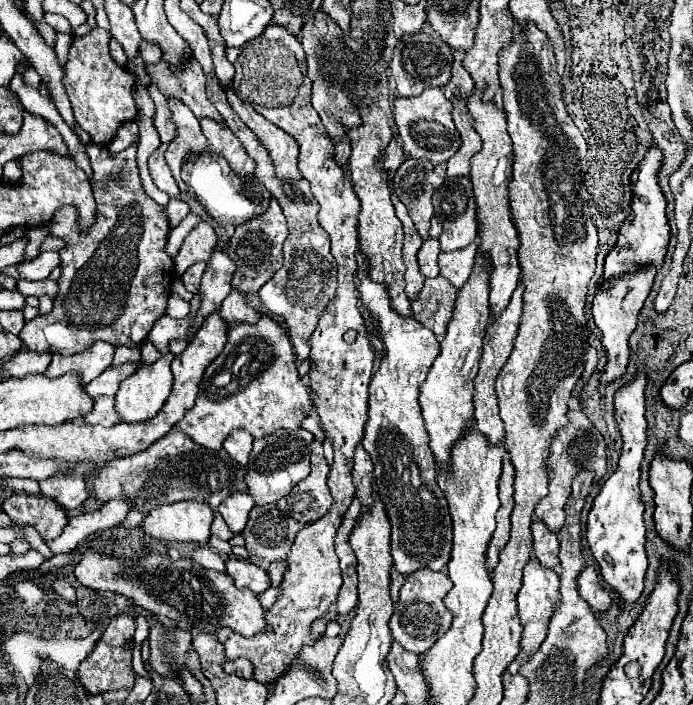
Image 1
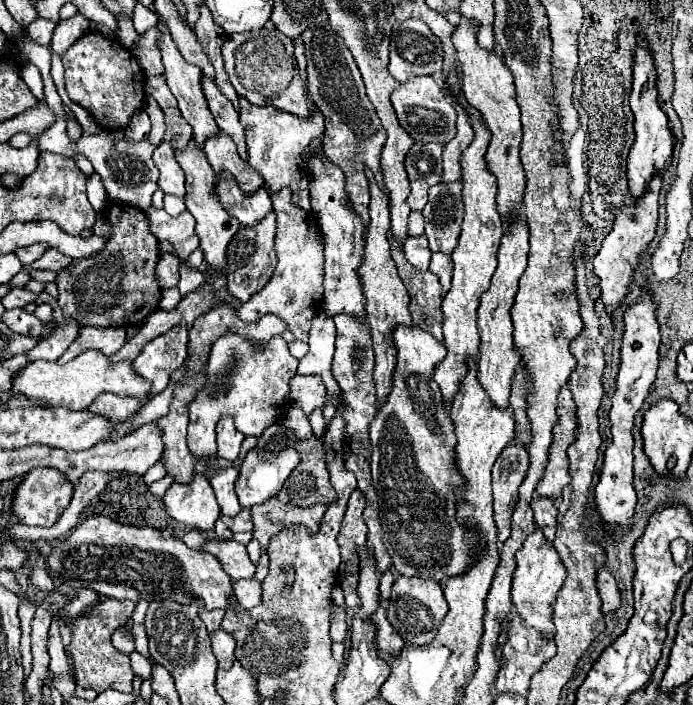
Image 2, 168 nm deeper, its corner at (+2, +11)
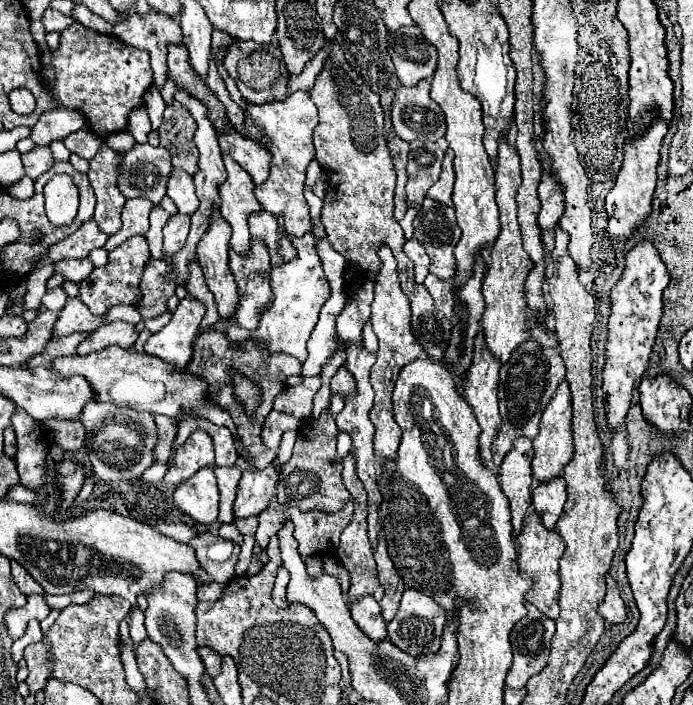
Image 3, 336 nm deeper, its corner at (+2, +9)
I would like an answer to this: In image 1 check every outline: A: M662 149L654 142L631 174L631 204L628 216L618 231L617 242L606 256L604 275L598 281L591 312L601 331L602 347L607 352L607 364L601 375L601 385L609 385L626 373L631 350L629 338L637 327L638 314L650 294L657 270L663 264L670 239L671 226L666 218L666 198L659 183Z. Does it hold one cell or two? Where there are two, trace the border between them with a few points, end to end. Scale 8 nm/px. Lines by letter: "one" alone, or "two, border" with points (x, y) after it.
A: two, border (657, 269), (652, 264), (642, 264), (633, 271), (617, 274), (608, 282), (600, 280)

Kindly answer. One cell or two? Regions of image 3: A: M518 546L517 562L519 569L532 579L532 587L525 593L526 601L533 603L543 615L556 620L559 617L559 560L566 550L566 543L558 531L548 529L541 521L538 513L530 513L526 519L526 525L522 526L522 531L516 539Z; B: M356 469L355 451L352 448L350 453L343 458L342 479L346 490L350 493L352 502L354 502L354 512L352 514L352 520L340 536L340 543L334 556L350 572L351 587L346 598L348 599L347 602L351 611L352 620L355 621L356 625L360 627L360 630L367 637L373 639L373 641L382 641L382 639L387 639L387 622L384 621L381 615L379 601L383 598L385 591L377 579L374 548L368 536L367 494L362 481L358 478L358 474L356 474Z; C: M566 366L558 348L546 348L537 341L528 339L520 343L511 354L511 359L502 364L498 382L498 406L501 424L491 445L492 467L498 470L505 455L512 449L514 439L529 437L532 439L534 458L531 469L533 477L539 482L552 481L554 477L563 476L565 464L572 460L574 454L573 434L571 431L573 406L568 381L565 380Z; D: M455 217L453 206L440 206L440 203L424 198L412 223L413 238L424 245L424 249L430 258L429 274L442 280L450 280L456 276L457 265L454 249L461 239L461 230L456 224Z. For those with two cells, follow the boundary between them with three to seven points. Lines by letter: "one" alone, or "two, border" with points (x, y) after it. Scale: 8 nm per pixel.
A: one
B: two, border (348, 599), (360, 598), (370, 594), (378, 602)
C: two, border (564, 380), (557, 386), (543, 408), (537, 425), (537, 431), (532, 439)
D: one

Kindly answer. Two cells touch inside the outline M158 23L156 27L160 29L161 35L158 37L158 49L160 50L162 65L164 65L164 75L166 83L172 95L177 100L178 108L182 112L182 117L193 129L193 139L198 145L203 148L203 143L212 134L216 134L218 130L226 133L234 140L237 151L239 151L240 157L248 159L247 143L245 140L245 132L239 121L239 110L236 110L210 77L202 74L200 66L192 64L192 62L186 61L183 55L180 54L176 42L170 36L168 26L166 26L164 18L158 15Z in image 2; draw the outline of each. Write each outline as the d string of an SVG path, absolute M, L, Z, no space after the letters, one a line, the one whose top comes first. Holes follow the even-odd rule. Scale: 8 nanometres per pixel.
M158 15L158 20L156 27L160 29L161 35L158 37L156 43L158 43L157 46L162 56L162 65L164 65L163 77L166 79L170 92L177 100L177 105L178 108L180 108L180 112L182 112L182 117L184 117L184 119L188 121L188 124L192 126L193 139L201 148L203 148L203 143L206 139L208 139L212 134L216 134L219 127L217 127L214 116L212 116L212 112L210 111L210 108L208 108L204 92L201 88L200 78L202 70L200 69L200 66L192 64L192 62L188 62L184 59L176 46L176 42L174 42L174 39L170 36L170 31L168 30L168 26L165 24L164 18Z
M201 74L200 83L217 127L234 140L240 157L248 159L245 132L239 121L239 110L236 110L232 102L222 95L213 79Z

